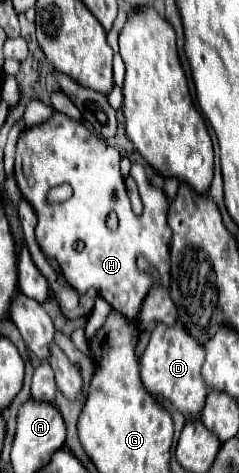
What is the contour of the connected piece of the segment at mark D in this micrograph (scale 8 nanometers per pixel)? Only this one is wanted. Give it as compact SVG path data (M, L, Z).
M160 323L152 331L150 343L140 357L140 379L150 395L168 399L186 417L196 417L202 411L208 395L208 387L200 377L202 363L204 363L204 347L196 343L196 339L188 337L188 333L184 333L184 327L180 323L176 323L174 327Z

